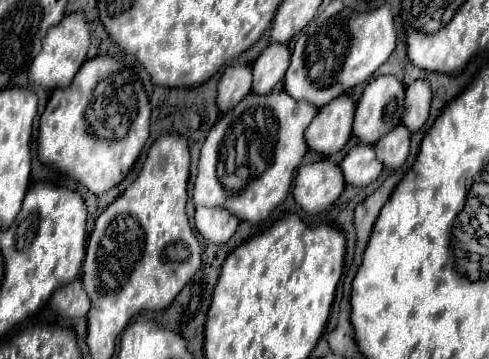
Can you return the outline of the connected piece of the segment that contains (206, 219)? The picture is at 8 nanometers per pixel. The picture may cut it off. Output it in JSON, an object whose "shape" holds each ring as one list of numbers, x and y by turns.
{"shape":[[197,207,195,227,207,241,223,245,237,231,239,219,221,207]]}

